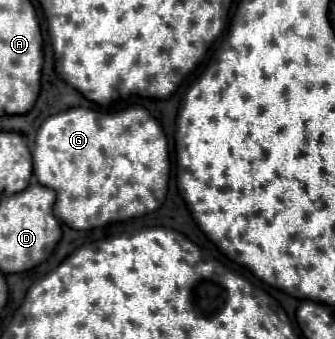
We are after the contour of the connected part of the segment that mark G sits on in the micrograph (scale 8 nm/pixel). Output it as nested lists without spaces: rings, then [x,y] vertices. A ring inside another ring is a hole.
[[[142,105],[120,111],[74,107],[46,119],[36,135],[34,175],[56,191],[54,215],[72,229],[142,217],[162,205],[170,181],[166,135]]]

